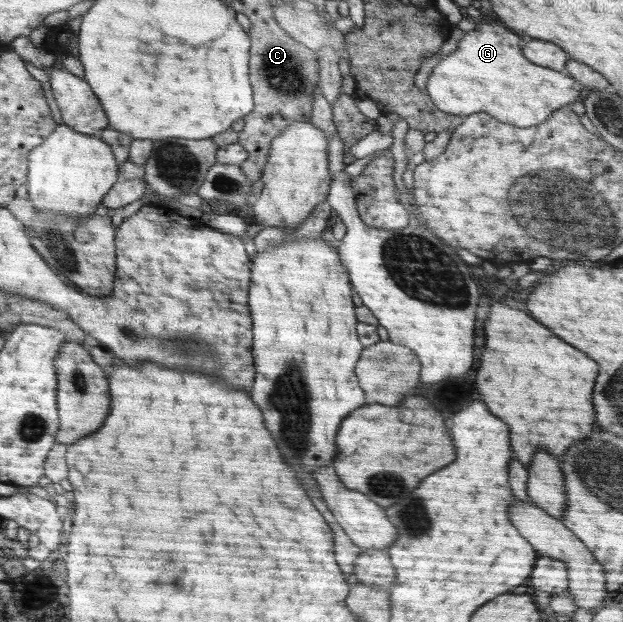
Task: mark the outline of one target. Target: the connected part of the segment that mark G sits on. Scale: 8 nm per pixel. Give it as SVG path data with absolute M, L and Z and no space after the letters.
M478 24L477 28L478 30L465 34L458 48L449 56L442 58L428 77L425 91L442 112L461 115L464 118L477 112L485 112L502 122L510 122L514 126L526 128L526 126L536 126L538 122L546 122L555 110L564 106L570 107L572 102L579 100L582 85L575 78L545 66L538 66L522 56L520 46L524 42L520 44L520 40L524 40L524 37L520 38L498 24Z

